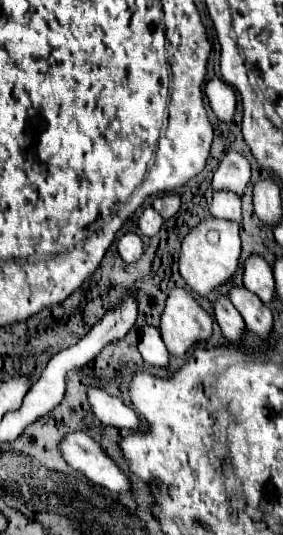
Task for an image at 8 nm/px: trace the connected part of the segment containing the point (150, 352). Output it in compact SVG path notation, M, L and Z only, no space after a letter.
M144 326L140 330L140 342L138 342L138 350L142 354L142 358L146 360L146 364L154 366L154 368L168 368L170 362L170 354L160 338L158 328L154 326Z

